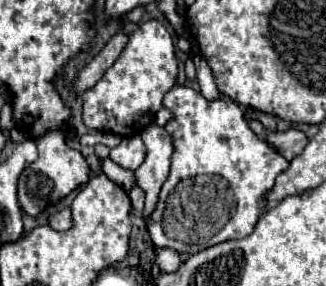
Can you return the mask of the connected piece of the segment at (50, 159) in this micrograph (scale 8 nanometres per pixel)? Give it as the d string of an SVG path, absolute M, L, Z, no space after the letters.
M48 130L44 136L36 138L36 146L38 146L38 160L28 164L18 178L20 206L24 212L32 216L40 214L48 204L56 204L60 198L64 198L74 188L84 184L90 174L84 156L66 144L62 130Z

